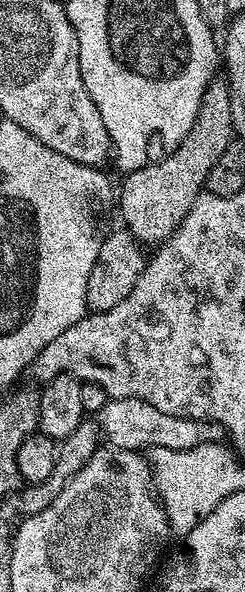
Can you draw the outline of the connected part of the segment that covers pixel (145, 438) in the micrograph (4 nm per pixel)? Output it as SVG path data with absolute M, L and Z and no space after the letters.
M136 397L123 399L107 398L102 411L97 412L96 422L100 428L100 435L106 439L111 448L119 451L145 452L152 447L164 449L192 449L201 443L212 443L223 438L224 432L219 423L205 423L199 419L185 419L172 417L168 413L160 413L156 405L148 405L148 401Z

